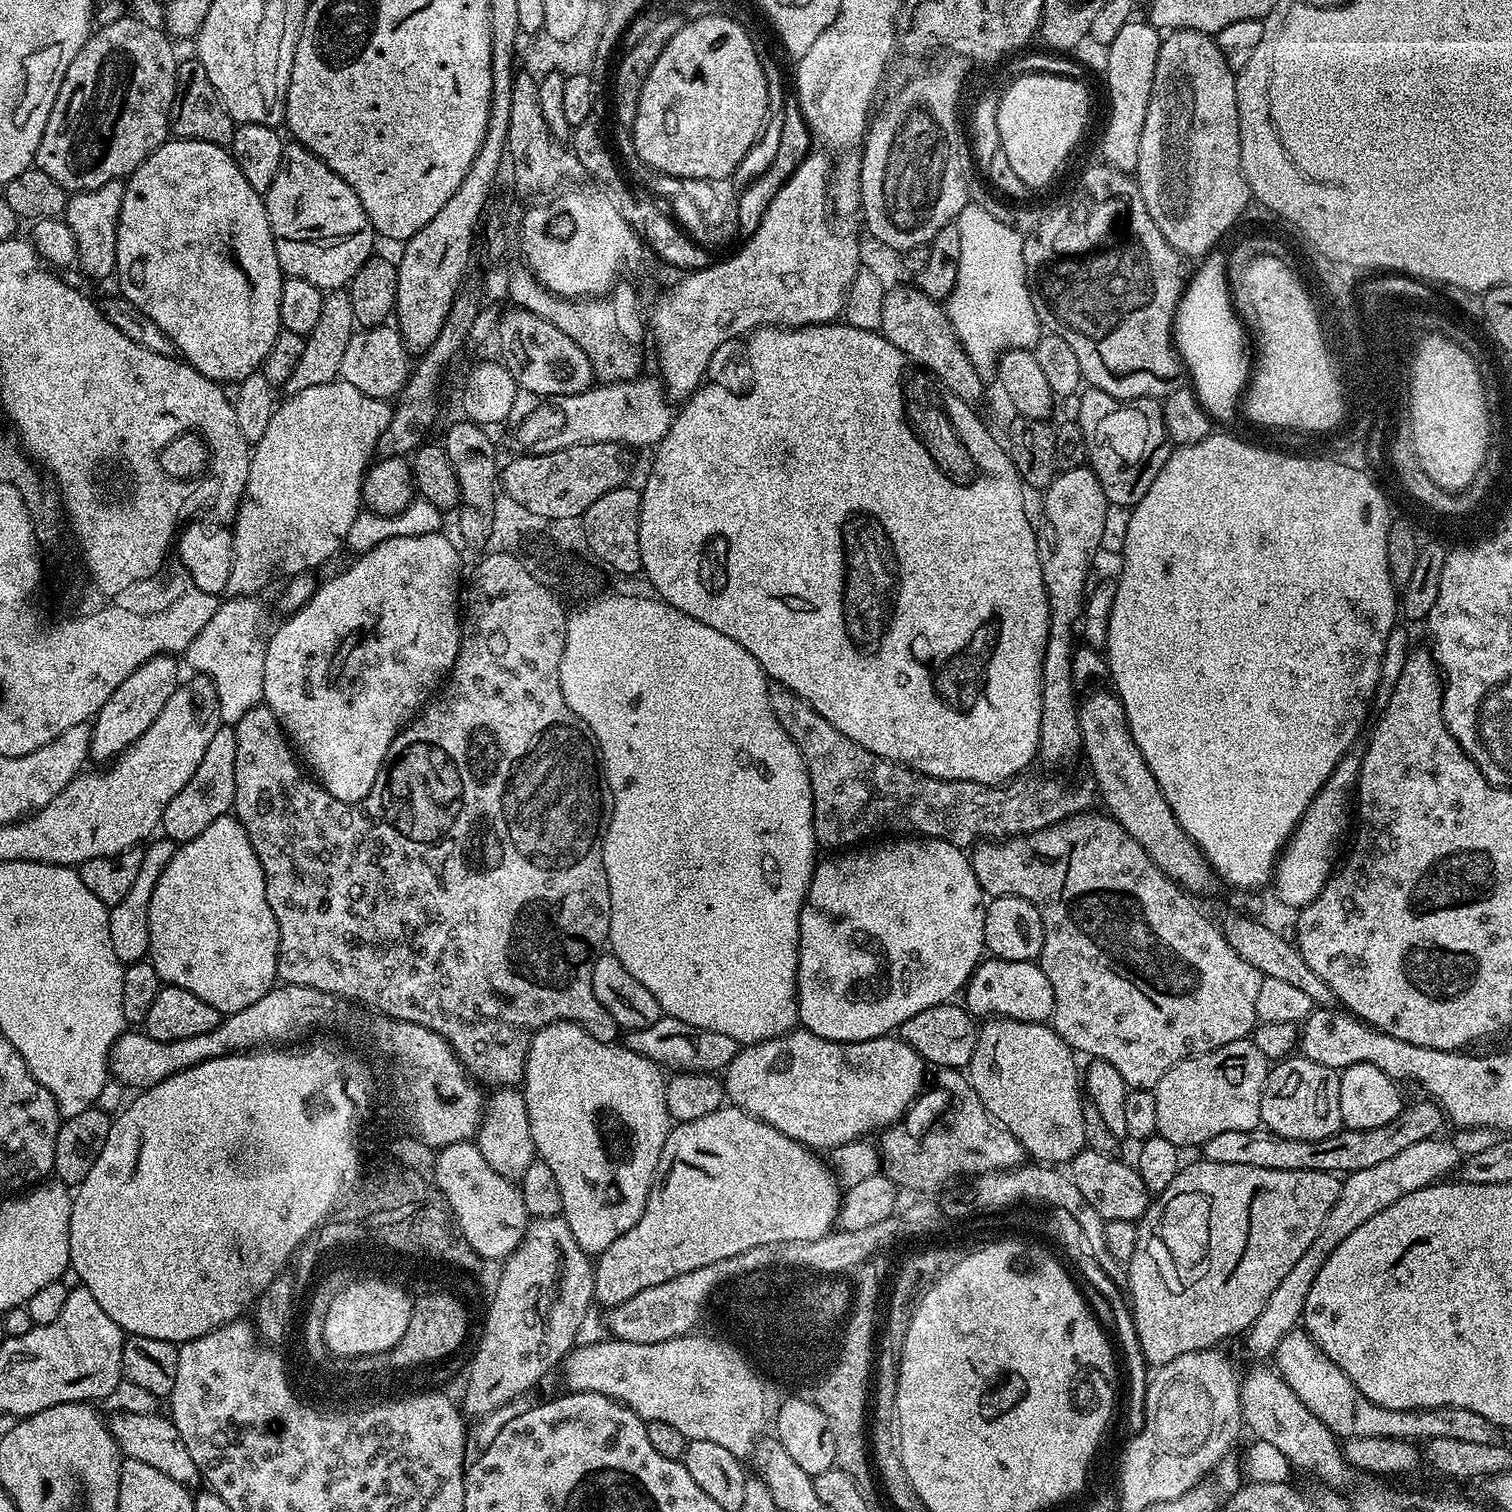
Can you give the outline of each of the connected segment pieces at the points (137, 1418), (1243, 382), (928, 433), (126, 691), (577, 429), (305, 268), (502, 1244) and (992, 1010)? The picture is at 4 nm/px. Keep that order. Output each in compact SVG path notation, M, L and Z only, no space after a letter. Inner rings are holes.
M116 1410L113 1413L108 1420L108 1429L127 1459L154 1466L154 1470L162 1470L166 1478L174 1478L174 1482L184 1485L189 1490L195 1489L196 1483L201 1483L198 1466L194 1466L194 1458L190 1458L190 1450L186 1450L186 1442L182 1442L178 1426L174 1426L174 1422L167 1415L160 1416L159 1411L150 1414L130 1414Z
M1213 250L1199 261L1196 273L1191 273L1184 295L1176 307L1174 343L1184 361L1187 379L1200 404L1213 421L1232 420L1238 416L1242 397L1250 379L1250 356L1244 353L1246 328L1227 289L1229 257Z
M900 355L900 368L896 368L896 396L900 396L900 416L904 416L904 428L908 428L908 436L920 444L920 452L928 456L928 464L936 468L936 476L940 480L948 480L952 488L976 488L980 480L988 480L992 472L972 456L972 448L964 444L964 436L960 436L960 428L956 428L956 420L948 417L948 409L936 400L948 402L953 399L952 391L935 379L931 372L914 366L906 355Z
M161 654L150 658L146 662L142 662L142 666L138 666L138 670L134 670L134 674L130 674L130 678L126 678L126 682L122 682L122 686L118 686L118 690L114 690L114 694L110 694L110 698L106 698L102 710L98 710L91 721L90 756L93 761L111 762L115 760L134 742L138 742L138 738L142 738L142 734L146 734L146 730L150 730L154 718L158 718L158 714L162 714L162 706L166 706L170 694L174 694L174 690L181 687L180 668L182 669L181 661L175 655Z
M646 378L596 384L578 394L561 397L559 406L565 412L562 432L550 440L538 442L537 454L553 453L576 445L618 443L622 446L649 446L659 444L669 432L674 408L659 379Z
M285 143L278 174L274 174L274 182L270 182L263 198L274 238L274 250L285 277L302 278L321 290L340 290L351 285L354 274L358 274L358 270L362 270L365 262L374 255L375 248L372 247L378 241L378 233L372 228L370 218L366 218L366 210L362 210L362 202L358 202L358 194L354 194L354 190L350 190L350 186L342 182L334 170L330 170L327 162L315 156L306 146Z
M473 1141L444 1152L438 1164L438 1180L457 1227L481 1261L503 1261L518 1247L530 1223L520 1189L490 1166Z
M985 959L972 973L966 985L967 992L966 1007L976 1018L997 1016L1006 1020L1044 1022L1052 1015L1054 994L1050 990L1050 982L1039 963L1031 960Z

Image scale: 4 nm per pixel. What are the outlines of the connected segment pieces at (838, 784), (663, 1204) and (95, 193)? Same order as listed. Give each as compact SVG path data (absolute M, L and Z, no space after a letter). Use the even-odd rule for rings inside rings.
M773 683L768 690L768 697L770 698L770 706L774 710L774 718L778 718L778 722L782 726L782 730L786 730L786 734L790 734L790 738L796 745L798 746L798 750L802 754L802 758L804 759L804 765L806 766L806 770L808 771L808 777L810 778L810 786L812 787L812 801L814 802L814 830L816 831L816 843L817 845L823 846L824 844L828 848L828 850L844 850L849 846L859 845L861 842L867 841L864 840L867 836L876 836L879 832L892 832L888 834L915 834L920 838L931 838L934 840L945 840L946 842L950 842L951 844L959 844L961 846L972 846L980 842L1003 842L1014 836L1025 836L1026 834L1030 834L1031 832L1040 832L1042 829L1048 827L1050 824L1059 824L1068 819L1069 816L1077 815L1085 809L1089 807L1088 800L1083 796L1080 792L1075 792L1072 788L1067 788L1066 785L1063 784L1060 780L1024 780L1025 778L1016 778L1011 781L1007 786L997 786L994 784L979 784L978 782L970 782L969 780L939 780L938 778L934 778L933 776L927 776L926 774L922 774L921 772L915 772L913 768L905 768L902 764L894 764L891 760L884 760L881 756L876 756L870 750L866 750L862 746L858 746L853 740L850 738L846 738L846 734L842 734L842 730L834 730L834 726L830 726L830 722L826 722L826 718L822 718L822 714L818 714L818 710L814 710L810 705L806 703L802 698L798 698L798 694L794 694L788 688L783 688L782 685Z
M721 1106L718 1110L714 1110L714 1114L706 1114L706 1118L676 1124L669 1131L666 1142L662 1146L662 1154L658 1158L656 1173L652 1179L652 1189L648 1195L646 1210L642 1210L642 1218L638 1218L638 1222L634 1222L634 1226L630 1226L630 1230L626 1230L622 1238L614 1238L614 1242L610 1242L610 1246L606 1246L606 1250L599 1253L595 1261L592 1277L595 1303L605 1304L605 1309L611 1310L617 1308L622 1302L634 1298L634 1294L642 1294L642 1290L650 1290L650 1286L662 1286L662 1282L670 1282L670 1278L678 1278L678 1274L690 1274L690 1270L717 1264L726 1258L734 1258L751 1248L779 1246L789 1240L810 1242L827 1236L838 1224L842 1185L832 1168L825 1161L823 1164L816 1156L819 1155L813 1149L804 1147L797 1140L786 1138L786 1134L774 1130L774 1126L754 1118L750 1113L743 1112L735 1106Z
M111 180L94 190L73 192L64 207L63 220L74 230L78 242L78 268L96 280L104 280L116 271L116 243L118 242L118 214L122 210L124 180Z

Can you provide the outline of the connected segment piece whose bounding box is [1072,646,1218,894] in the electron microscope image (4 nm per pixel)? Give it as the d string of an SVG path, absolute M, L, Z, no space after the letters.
M1077 647L1072 654L1072 677L1078 686L1082 752L1085 757L1088 755L1096 788L1108 807L1105 808L1107 815L1121 824L1130 838L1150 854L1169 880L1176 881L1192 894L1210 891L1218 884L1216 872L1200 847L1185 834L1182 826L1178 826L1170 802L1166 802L1154 774L1150 774L1150 766L1146 766L1146 758L1142 758L1142 750L1138 750L1130 734L1122 702L1110 687L1107 655L1099 648Z

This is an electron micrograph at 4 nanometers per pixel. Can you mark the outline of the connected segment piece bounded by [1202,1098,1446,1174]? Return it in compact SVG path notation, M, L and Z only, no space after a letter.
M1423 1098L1409 1103L1386 1126L1374 1126L1374 1130L1354 1130L1349 1128L1322 1138L1320 1141L1298 1141L1297 1138L1284 1138L1269 1132L1263 1127L1253 1132L1246 1130L1226 1130L1226 1134L1217 1134L1210 1142L1202 1145L1203 1159L1210 1162L1226 1162L1230 1166L1262 1166L1270 1170L1318 1170L1333 1174L1347 1174L1358 1170L1367 1170L1394 1158L1406 1146L1414 1142L1433 1139L1436 1132L1446 1124L1444 1111L1431 1098Z

